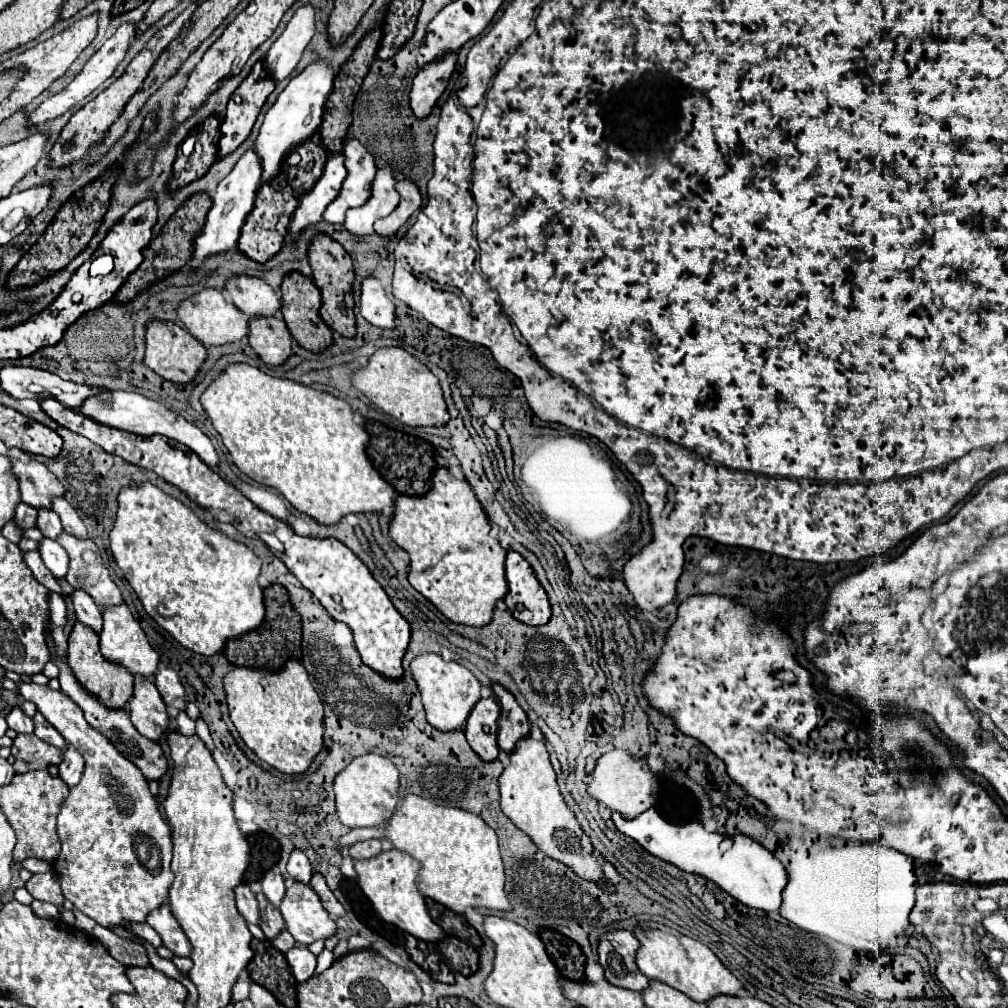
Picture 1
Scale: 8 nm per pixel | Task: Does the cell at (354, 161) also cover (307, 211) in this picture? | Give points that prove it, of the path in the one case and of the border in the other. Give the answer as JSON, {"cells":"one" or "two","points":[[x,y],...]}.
{"cells":"two","points":[[323,220],[323,213],[326,211],[328,204],[338,197],[342,184],[348,175],[348,171],[344,166],[343,153]]}

